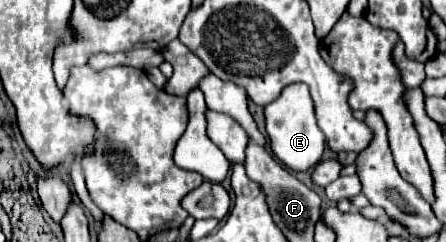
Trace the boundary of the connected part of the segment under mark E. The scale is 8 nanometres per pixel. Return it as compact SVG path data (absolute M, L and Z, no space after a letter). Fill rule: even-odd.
M289 84L277 100L265 106L265 122L267 136L271 142L273 154L289 168L289 170L311 170L325 152L325 136L317 126L313 114L313 100L309 96L309 88L303 84Z

